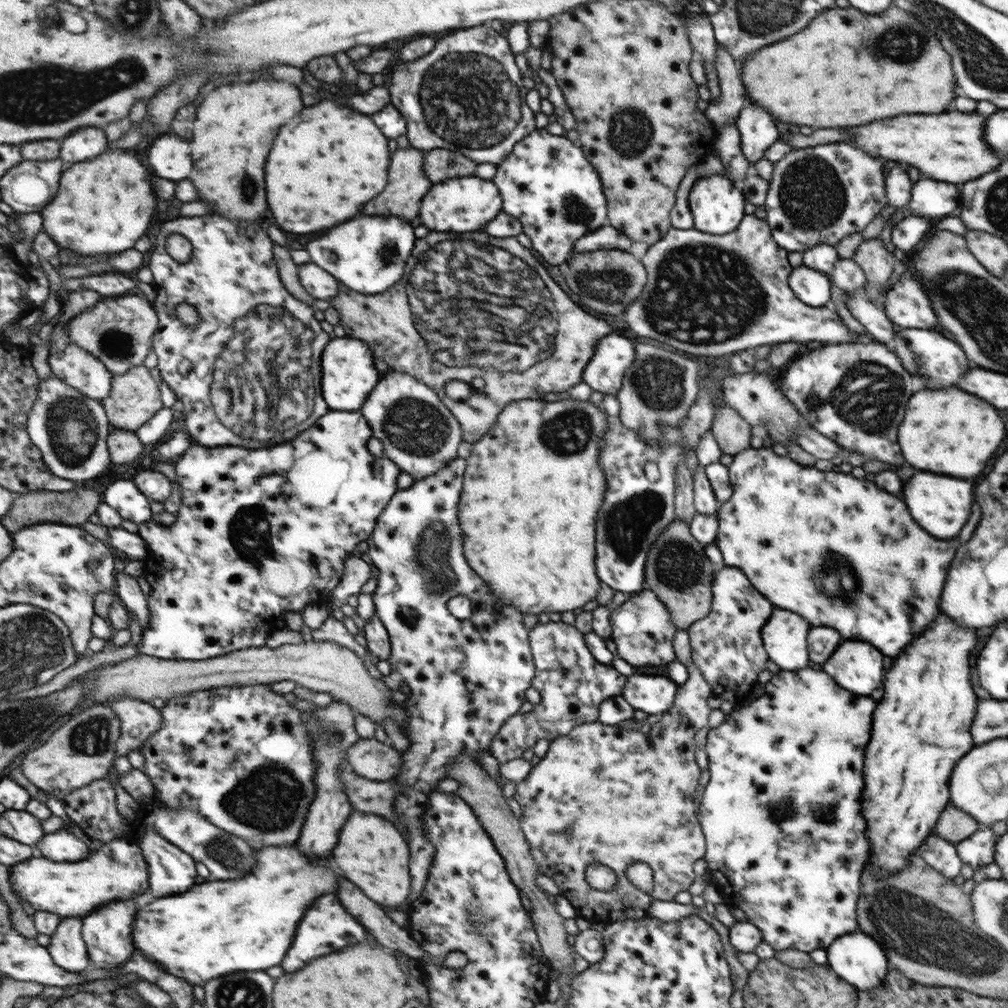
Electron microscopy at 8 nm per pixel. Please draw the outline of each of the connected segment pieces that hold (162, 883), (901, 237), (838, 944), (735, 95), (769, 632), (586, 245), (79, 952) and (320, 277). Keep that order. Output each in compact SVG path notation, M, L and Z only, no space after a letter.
M146 829L137 844L147 858L151 872L150 892L155 892L157 898L187 892L197 884L199 874L191 854L169 842L158 830Z
M909 215L891 227L890 239L894 248L903 252L911 250L918 242L924 241L932 228L932 219Z
M860 931L843 934L827 949L825 949L827 962L831 970L839 975L845 982L850 983L856 990L870 990L878 988L883 980L889 975L889 962L886 952L879 946L875 939L870 938L869 934Z
M715 46L714 69L716 70L716 82L719 94L709 101L704 114L711 118L711 124L715 126L716 134L721 127L731 125L737 118L741 106L743 106L743 86L739 82L740 65L727 53L725 46Z
M774 608L761 627L761 640L769 660L781 671L798 671L809 664L807 636L809 624L791 611Z
M611 225L602 226L601 229L578 238L574 242L573 249L570 250L567 259L576 252L585 252L586 250L619 249L631 252L631 246L633 246L632 240L627 238L627 235L623 234L622 231Z
M67 917L61 921L48 950L54 961L75 974L91 967L87 944L83 940L83 917Z
M302 263L298 267L300 283L314 298L328 300L339 294L339 280L318 264Z

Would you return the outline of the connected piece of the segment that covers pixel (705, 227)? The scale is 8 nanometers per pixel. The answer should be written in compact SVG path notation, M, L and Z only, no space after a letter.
M699 177L688 193L688 207L695 230L707 234L727 234L735 230L743 218L743 194L731 186L731 180L727 177Z

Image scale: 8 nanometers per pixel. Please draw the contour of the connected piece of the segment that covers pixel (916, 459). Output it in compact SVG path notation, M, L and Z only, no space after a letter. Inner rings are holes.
M957 388L915 392L911 396L911 406L907 406L907 418L903 418L903 426L899 426L899 446L903 446L903 458L907 464L911 464L917 470L937 470L937 474L947 474L955 478L977 476L999 450L1003 438L1005 422L1001 426L1001 418L997 416L995 408Z

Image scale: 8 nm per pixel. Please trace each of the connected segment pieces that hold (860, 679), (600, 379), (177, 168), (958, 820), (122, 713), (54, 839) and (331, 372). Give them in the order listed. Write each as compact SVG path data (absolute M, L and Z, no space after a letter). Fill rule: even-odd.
M843 642L820 666L845 690L867 694L883 682L883 656L867 642Z
M607 334L599 342L599 350L590 358L587 370L583 370L583 382L602 395L617 394L625 370L635 358L634 345L627 338L617 338L617 334Z
M165 134L163 138L157 138L151 144L149 164L161 178L169 178L175 182L185 180L193 172L191 146L179 136Z
M953 803L946 805L938 818L933 833L947 842L955 844L979 829L979 822Z
M118 696L107 702L122 719L122 737L119 740L119 756L127 756L131 750L143 748L166 720L162 709L133 696Z
M66 828L47 833L35 846L38 856L55 862L77 862L85 859L91 852L89 846L68 832Z
M353 337L335 338L331 340L331 346L327 346L327 352L323 354L323 396L333 410L359 410L371 388L379 380L379 372L373 368L371 350L363 341Z

